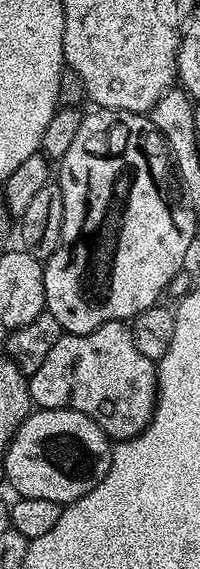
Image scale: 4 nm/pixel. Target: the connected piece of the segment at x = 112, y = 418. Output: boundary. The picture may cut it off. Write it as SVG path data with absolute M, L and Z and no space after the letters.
M110 320L89 334L73 336L64 334L59 337L57 346L49 350L45 362L36 372L30 373L32 405L39 408L72 408L97 422L101 430L112 441L128 440L145 430L145 426L155 413L155 402L159 394L159 377L156 361L145 358L133 342L130 327L124 321Z

